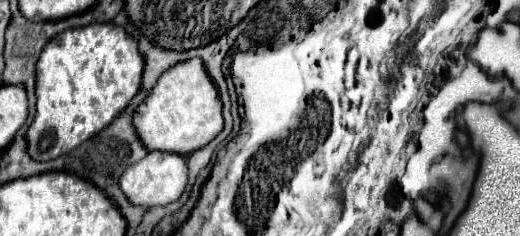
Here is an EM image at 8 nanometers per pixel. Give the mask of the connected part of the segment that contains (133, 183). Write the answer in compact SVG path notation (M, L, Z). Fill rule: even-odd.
M149 152L143 160L131 164L123 172L119 186L123 188L123 192L131 200L131 204L141 204L145 208L167 206L167 204L179 200L179 196L183 194L183 190L187 186L187 176L189 176L189 168L187 168L185 156L173 154L173 152Z

